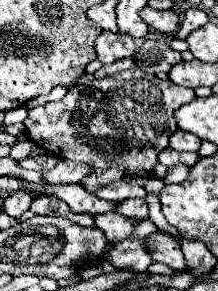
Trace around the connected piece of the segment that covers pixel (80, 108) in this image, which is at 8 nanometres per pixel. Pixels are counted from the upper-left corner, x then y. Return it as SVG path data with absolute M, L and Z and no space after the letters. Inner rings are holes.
M133 68L103 80L75 84L63 100L31 108L23 124L27 136L45 152L55 158L89 164L91 172L81 180L81 186L87 192L97 192L113 180L125 178L127 170L137 174L137 170L151 172L159 166L159 152L169 146L169 136L179 130L175 110L193 98L195 92L191 88L181 88L167 78L149 76ZM129 88L141 88L141 94L133 90L129 94Z

